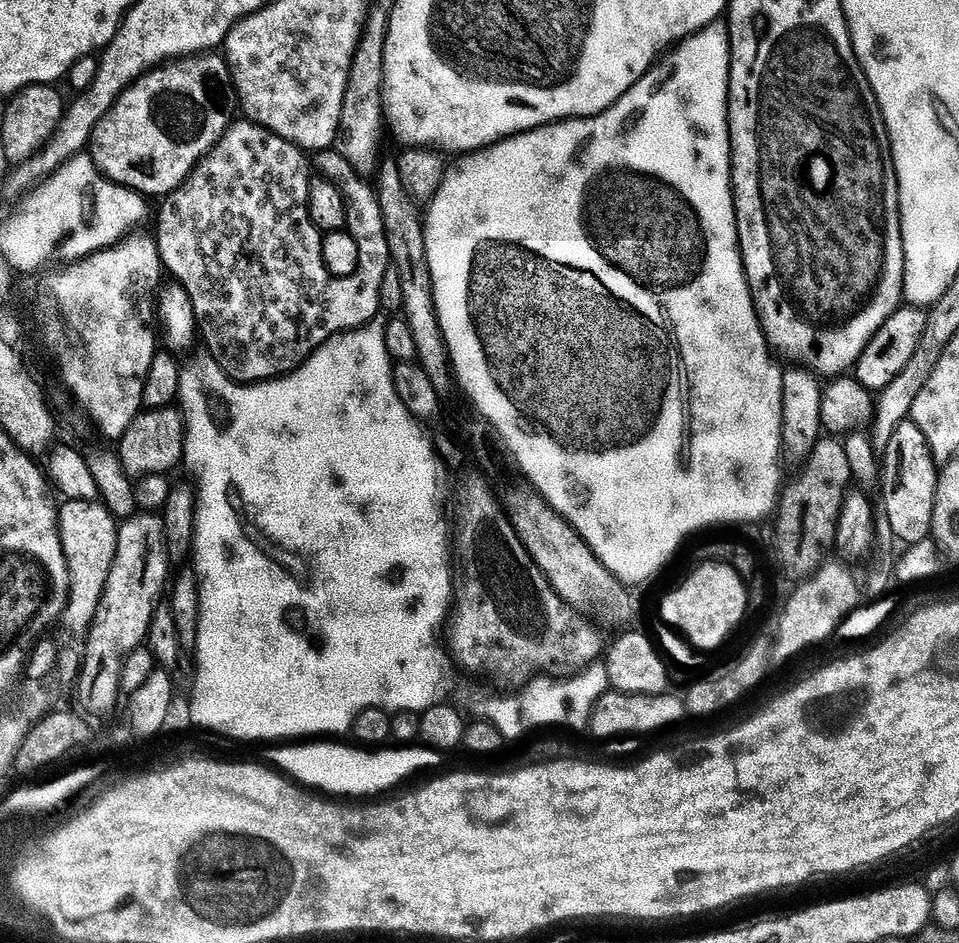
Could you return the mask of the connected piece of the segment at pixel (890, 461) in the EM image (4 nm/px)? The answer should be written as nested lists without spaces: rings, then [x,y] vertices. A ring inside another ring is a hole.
[[[910,418],[901,419],[893,430],[880,458],[880,483],[884,510],[891,530],[906,544],[923,539],[924,532],[932,521],[936,504],[939,471],[937,463],[919,427]]]

